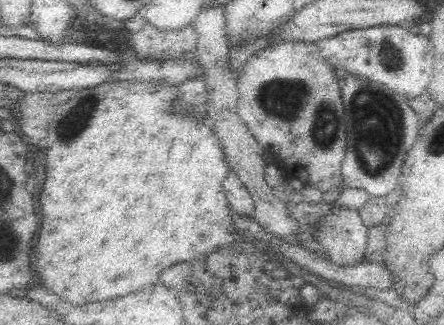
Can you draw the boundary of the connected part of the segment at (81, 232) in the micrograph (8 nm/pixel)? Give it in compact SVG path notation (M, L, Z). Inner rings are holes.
M126 80L105 82L74 92L63 105L56 108L54 117L48 124L48 134L46 135L47 181L43 185L41 199L39 199L41 211L43 211L43 221L41 221L41 237L37 241L35 273L39 275L41 285L45 289L57 293L63 301L67 301L71 305L79 305L79 303L83 303L83 299L93 299L93 297L103 299L107 295L123 295L123 291L119 291L119 283L123 283L123 287L127 287L127 291L147 287L147 283L157 283L157 277L165 267L185 261L185 259L191 259L193 255L199 255L199 251L215 250L219 244L230 243L234 237L232 208L223 191L223 182L231 169L225 167L227 163L226 157L223 157L223 148L207 114L200 117L197 113L193 119L187 119L187 117L173 113L173 103L178 101L177 87L177 85L159 85L159 83L153 82L131 83Z

